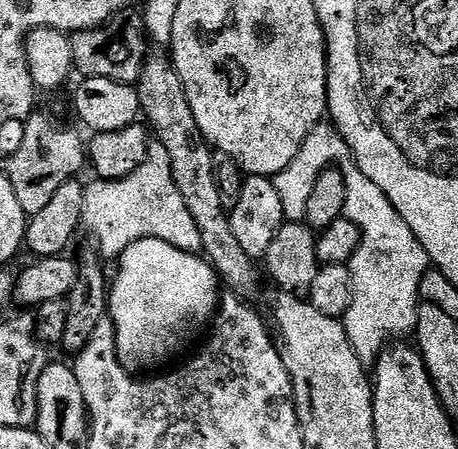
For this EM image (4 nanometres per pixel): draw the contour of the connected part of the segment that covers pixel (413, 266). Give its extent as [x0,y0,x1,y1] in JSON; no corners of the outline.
[272,122,431,366]

